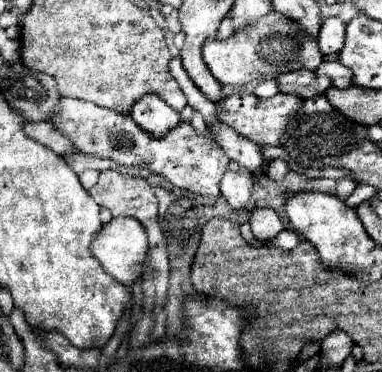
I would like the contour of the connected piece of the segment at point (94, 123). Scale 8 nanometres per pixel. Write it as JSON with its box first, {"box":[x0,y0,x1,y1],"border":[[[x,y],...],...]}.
{"box":[50,98,230,198],"border":[[[62,98],[56,106],[56,116],[50,120],[56,128],[60,128],[84,154],[92,154],[98,158],[110,158],[118,166],[138,166],[148,168],[154,174],[162,174],[176,188],[190,190],[200,196],[218,198],[220,196],[220,180],[228,170],[230,158],[220,148],[212,130],[198,134],[192,122],[180,122],[168,134],[154,138],[136,122],[130,114],[120,114],[116,110],[100,108],[94,102]]]}

